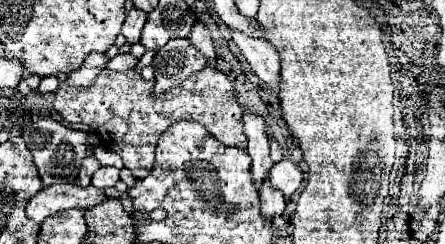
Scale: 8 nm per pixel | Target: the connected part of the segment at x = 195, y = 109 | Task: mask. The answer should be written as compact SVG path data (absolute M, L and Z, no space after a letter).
M207 67L187 77L181 85L167 89L161 97L153 97L153 87L155 81L145 81L135 69L125 73L103 69L91 87L73 87L63 81L55 93L55 111L67 123L89 125L91 131L101 139L101 145L121 155L125 167L137 179L147 177L153 169L157 137L169 125L173 125L173 121L193 119L229 147L237 147L247 139L241 117L243 109L237 103L233 83L223 71Z

